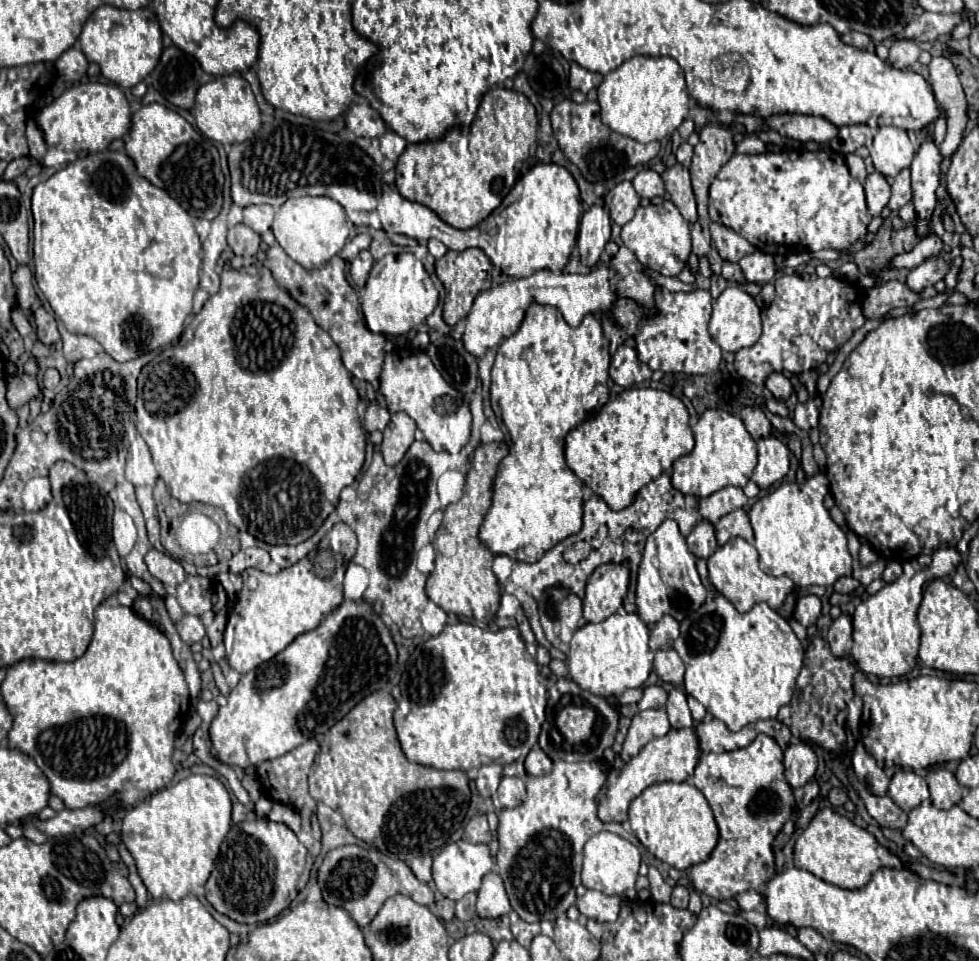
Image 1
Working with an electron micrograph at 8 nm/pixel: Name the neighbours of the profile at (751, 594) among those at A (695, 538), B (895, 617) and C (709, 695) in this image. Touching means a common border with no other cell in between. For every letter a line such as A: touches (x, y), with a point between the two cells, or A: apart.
A: touches (712, 552)
B: apart
C: touches (745, 611)

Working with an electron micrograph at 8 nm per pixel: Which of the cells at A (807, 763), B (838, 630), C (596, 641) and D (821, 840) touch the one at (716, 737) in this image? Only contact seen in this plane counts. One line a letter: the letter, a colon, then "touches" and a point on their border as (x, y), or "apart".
A: apart
B: apart
C: apart
D: apart

